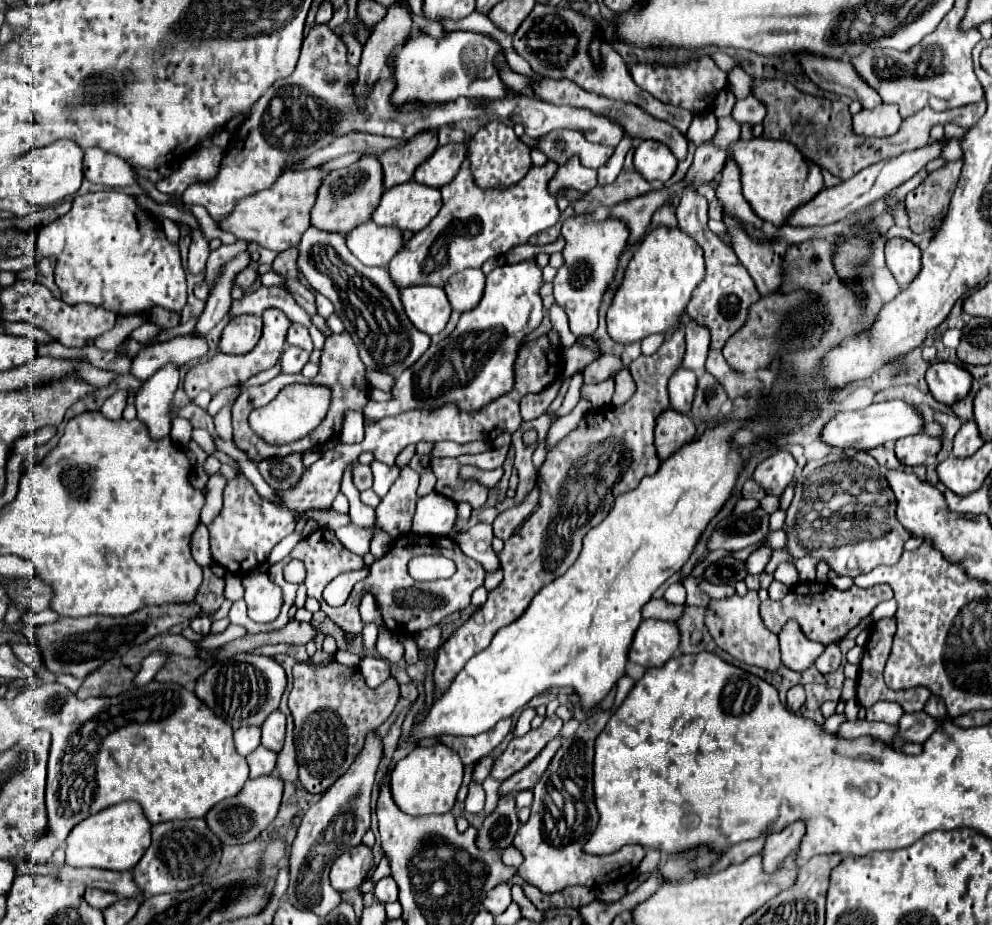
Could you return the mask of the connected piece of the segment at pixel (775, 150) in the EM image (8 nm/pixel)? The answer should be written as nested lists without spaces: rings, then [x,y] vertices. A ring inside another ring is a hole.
[[[752,138],[748,142],[736,140],[730,146],[730,154],[740,164],[744,198],[764,222],[770,222],[776,228],[782,228],[796,208],[812,200],[824,188],[822,168],[806,160],[790,142],[764,138]]]

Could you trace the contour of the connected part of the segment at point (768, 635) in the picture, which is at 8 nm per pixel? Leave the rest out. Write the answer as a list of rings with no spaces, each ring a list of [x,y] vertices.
[[[748,590],[746,596],[732,594],[722,600],[710,600],[704,616],[704,624],[708,632],[712,634],[718,648],[734,656],[736,660],[742,660],[752,666],[760,666],[766,670],[776,670],[782,666],[780,658],[780,646],[778,646],[778,634],[770,632],[760,618],[760,598],[756,590]]]

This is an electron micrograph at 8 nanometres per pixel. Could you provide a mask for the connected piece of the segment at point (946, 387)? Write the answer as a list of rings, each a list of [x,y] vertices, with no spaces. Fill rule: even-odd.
[[[938,362],[928,368],[926,382],[938,402],[952,406],[954,402],[968,396],[972,388],[972,374],[962,364]]]

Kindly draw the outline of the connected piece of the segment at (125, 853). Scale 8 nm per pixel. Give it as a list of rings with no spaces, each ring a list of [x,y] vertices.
[[[128,800],[82,820],[68,834],[64,848],[68,866],[132,870],[148,846],[150,846],[150,822],[144,816],[140,804]]]

